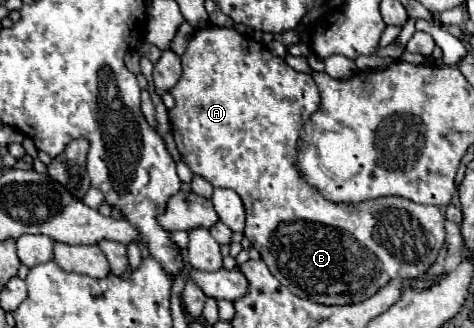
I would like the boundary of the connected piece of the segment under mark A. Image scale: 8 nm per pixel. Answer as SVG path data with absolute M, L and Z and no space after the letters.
M208 26L198 30L190 42L188 48L182 56L182 76L176 82L176 86L170 90L170 94L176 100L176 106L168 112L170 114L170 122L172 122L172 132L174 132L174 142L178 146L178 152L182 154L182 160L190 166L190 170L202 178L206 178L214 188L230 188L234 190L240 198L242 204L246 208L246 228L244 228L244 236L250 240L250 244L260 252L262 260L266 262L266 266L270 268L272 276L284 284L286 288L290 288L296 296L300 298L308 298L312 300L312 296L316 296L316 292L312 292L312 284L300 284L300 220L308 220L308 224L324 224L324 228L348 228L348 232L356 232L356 242L346 250L346 300L348 304L352 302L362 302L364 300L364 292L372 292L376 294L378 288L382 288L386 282L390 282L392 278L416 278L422 276L438 258L438 252L444 246L444 216L440 212L438 206L424 206L424 204L416 204L412 200L406 198L398 198L398 196L386 196L386 198L376 198L376 200L366 200L366 202L356 202L356 204L336 204L326 200L314 186L310 186L304 178L304 174L298 170L296 166L296 156L298 156L298 136L300 136L300 128L310 120L310 116L318 110L320 106L320 94L316 88L316 82L310 74L300 74L296 70L292 70L282 58L274 56L272 52L268 52L266 48L262 48L262 44L258 44L256 40L244 38L240 36L234 28L220 28L220 26Z

